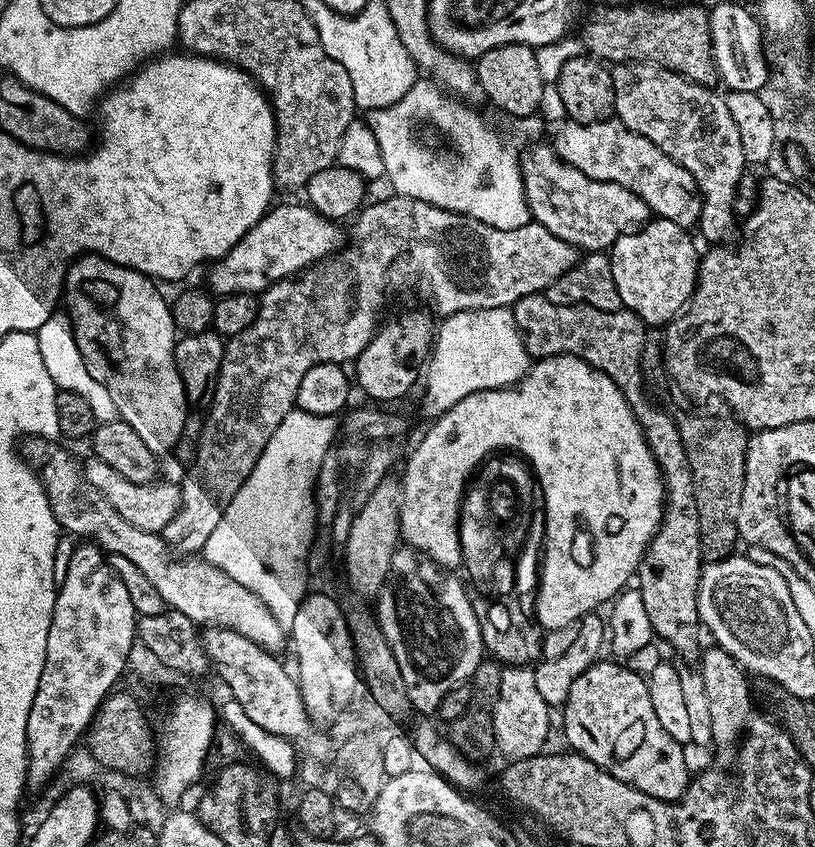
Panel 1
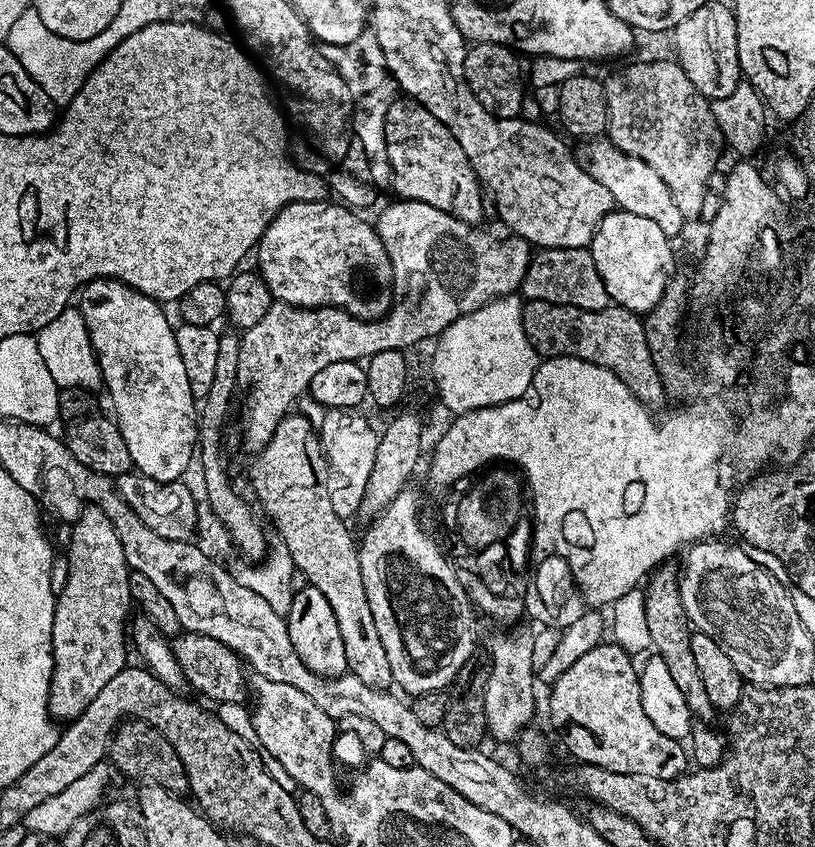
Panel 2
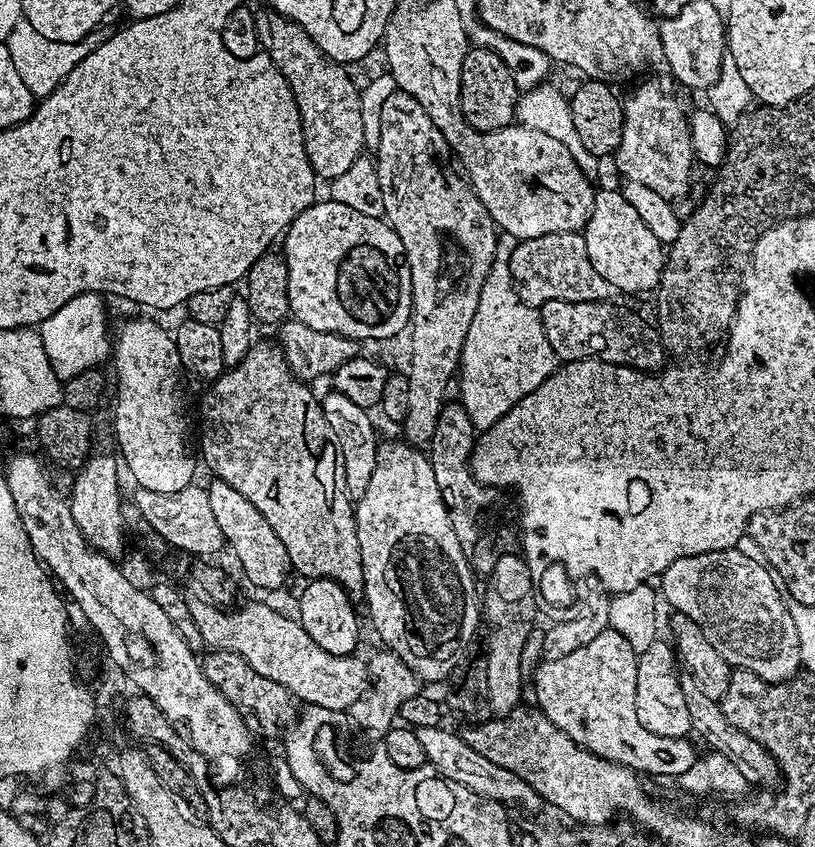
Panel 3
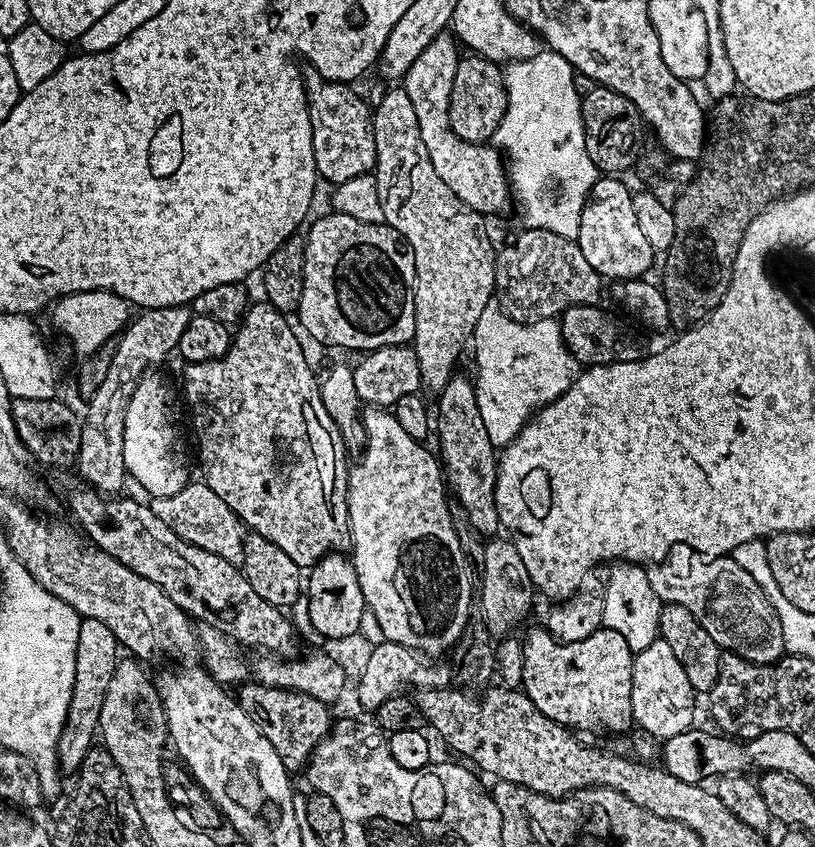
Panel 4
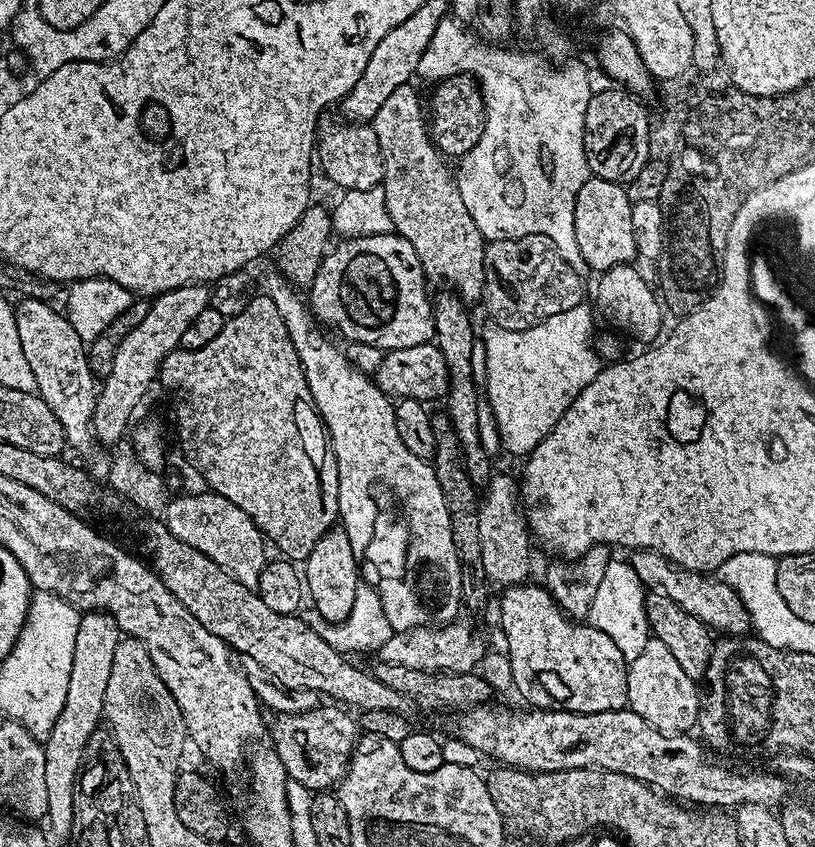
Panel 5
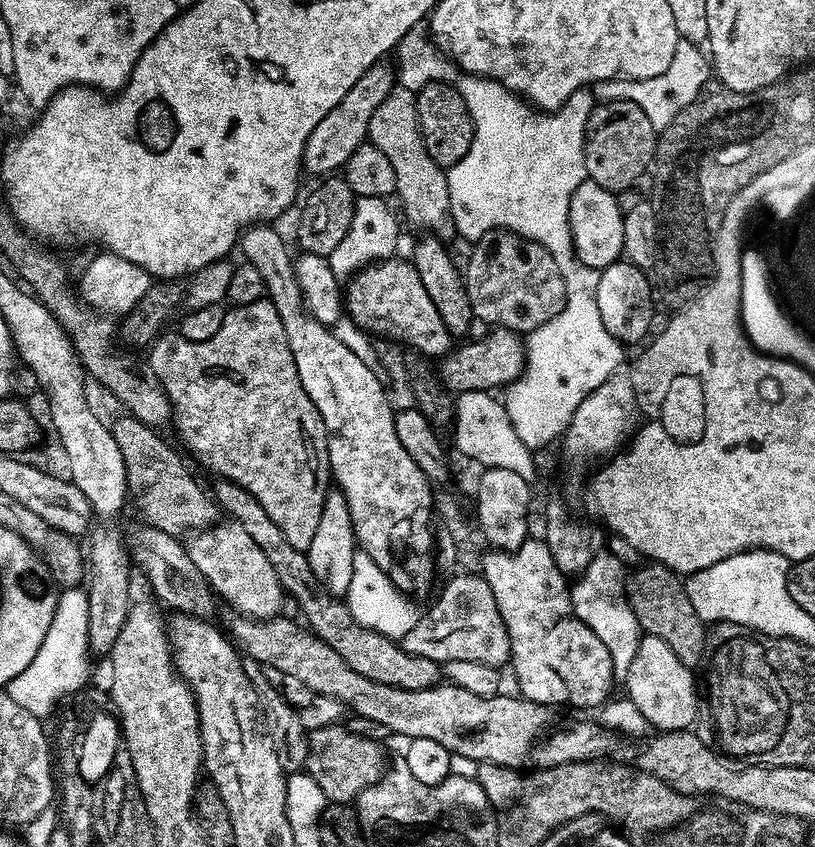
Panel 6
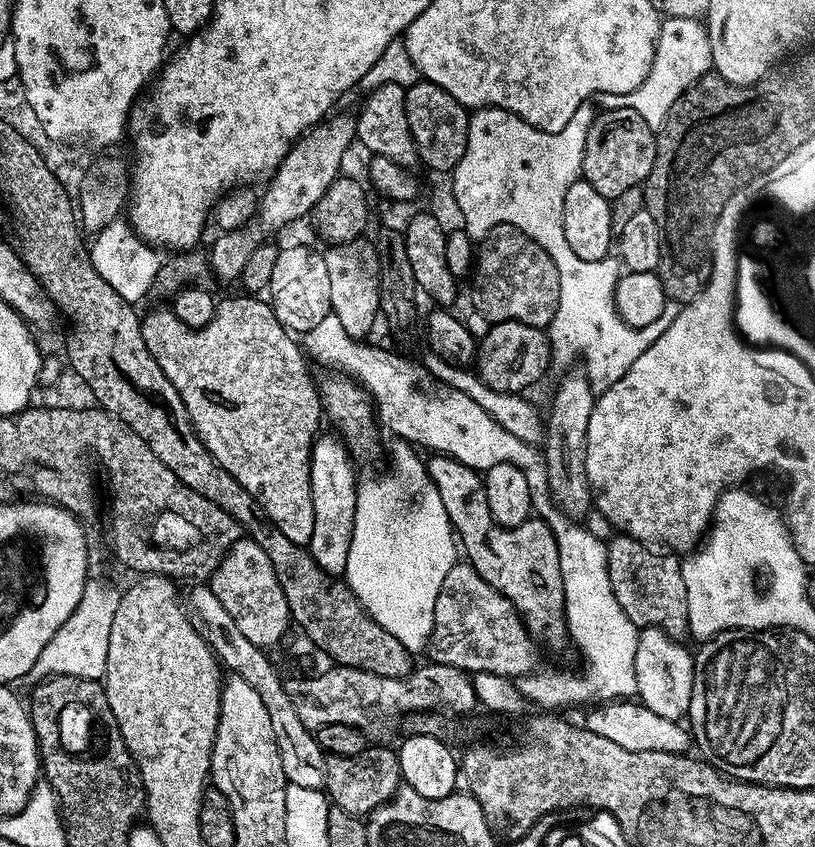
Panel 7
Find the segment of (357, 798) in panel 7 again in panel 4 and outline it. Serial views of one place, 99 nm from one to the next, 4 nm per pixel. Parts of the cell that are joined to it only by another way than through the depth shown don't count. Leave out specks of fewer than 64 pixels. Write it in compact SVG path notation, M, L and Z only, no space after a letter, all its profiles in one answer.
M247 682L239 685L238 699L242 710L254 718L258 730L266 734L270 746L274 746L289 774L296 774L299 768L301 771L307 765L313 750L332 730L334 716L328 713L329 705L305 692L289 692L285 688L269 688L259 682Z

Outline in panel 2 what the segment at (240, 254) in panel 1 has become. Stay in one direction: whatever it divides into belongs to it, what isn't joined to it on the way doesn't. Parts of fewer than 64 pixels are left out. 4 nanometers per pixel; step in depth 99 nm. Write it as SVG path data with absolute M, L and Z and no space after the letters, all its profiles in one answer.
M327 199L315 200L314 202L298 202L287 204L285 208L270 222L270 226L266 226L266 230L262 234L260 243L254 249L254 260L258 265L260 276L266 282L266 286L270 290L273 301L281 304L289 304L295 308L340 308L344 312L349 312L351 316L357 316L359 320L382 320L388 314L388 309L392 306L392 263L386 254L386 246L382 246L382 238L376 232L375 227L371 223L368 224L363 220L359 211L353 210L343 203L331 202L328 204Z

